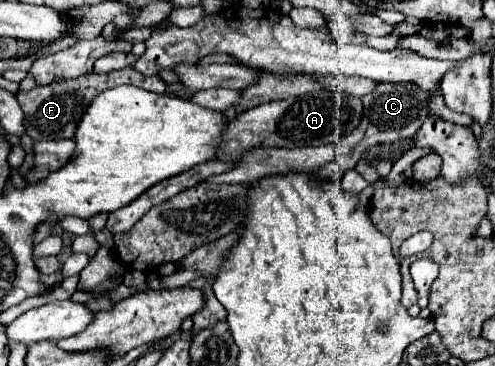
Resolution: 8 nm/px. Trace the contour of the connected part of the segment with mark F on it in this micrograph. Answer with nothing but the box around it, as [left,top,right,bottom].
[16,68,166,142]

